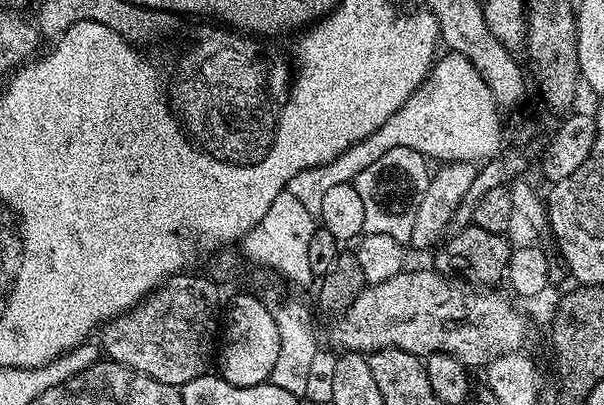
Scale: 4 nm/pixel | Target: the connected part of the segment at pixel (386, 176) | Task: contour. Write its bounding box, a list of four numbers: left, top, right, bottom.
[355,148,431,244]

